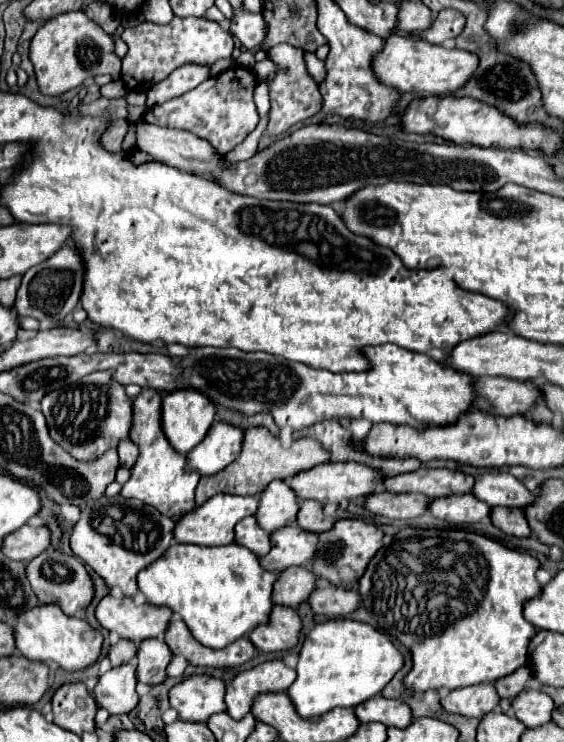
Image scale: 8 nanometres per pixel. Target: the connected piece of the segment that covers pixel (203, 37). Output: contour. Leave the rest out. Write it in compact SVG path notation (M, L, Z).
M173 18L165 26L143 22L125 28L121 38L129 46L123 58L121 80L135 92L145 92L153 84L165 80L181 64L213 64L219 58L229 58L233 52L233 36L221 28L221 24L207 18Z

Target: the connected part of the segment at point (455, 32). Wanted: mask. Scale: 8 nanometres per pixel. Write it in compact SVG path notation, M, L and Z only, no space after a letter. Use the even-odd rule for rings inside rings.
M441 10L433 20L429 32L413 32L413 34L431 44L443 44L449 38L457 38L463 32L463 28L465 28L465 16L461 16L461 12Z

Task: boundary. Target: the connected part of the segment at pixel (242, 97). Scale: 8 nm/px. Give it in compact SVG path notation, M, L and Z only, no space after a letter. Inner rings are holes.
M233 66L177 98L171 98L161 106L149 108L143 120L157 126L189 130L195 136L207 140L217 154L227 154L237 144L241 144L259 124L259 114L253 102L253 90L255 90L253 74L247 68Z

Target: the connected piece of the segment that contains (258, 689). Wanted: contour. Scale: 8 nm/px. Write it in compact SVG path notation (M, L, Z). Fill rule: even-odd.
M269 660L247 672L241 672L225 694L227 714L235 720L241 720L251 712L255 696L265 692L285 692L293 680L295 670L287 668L281 660Z

